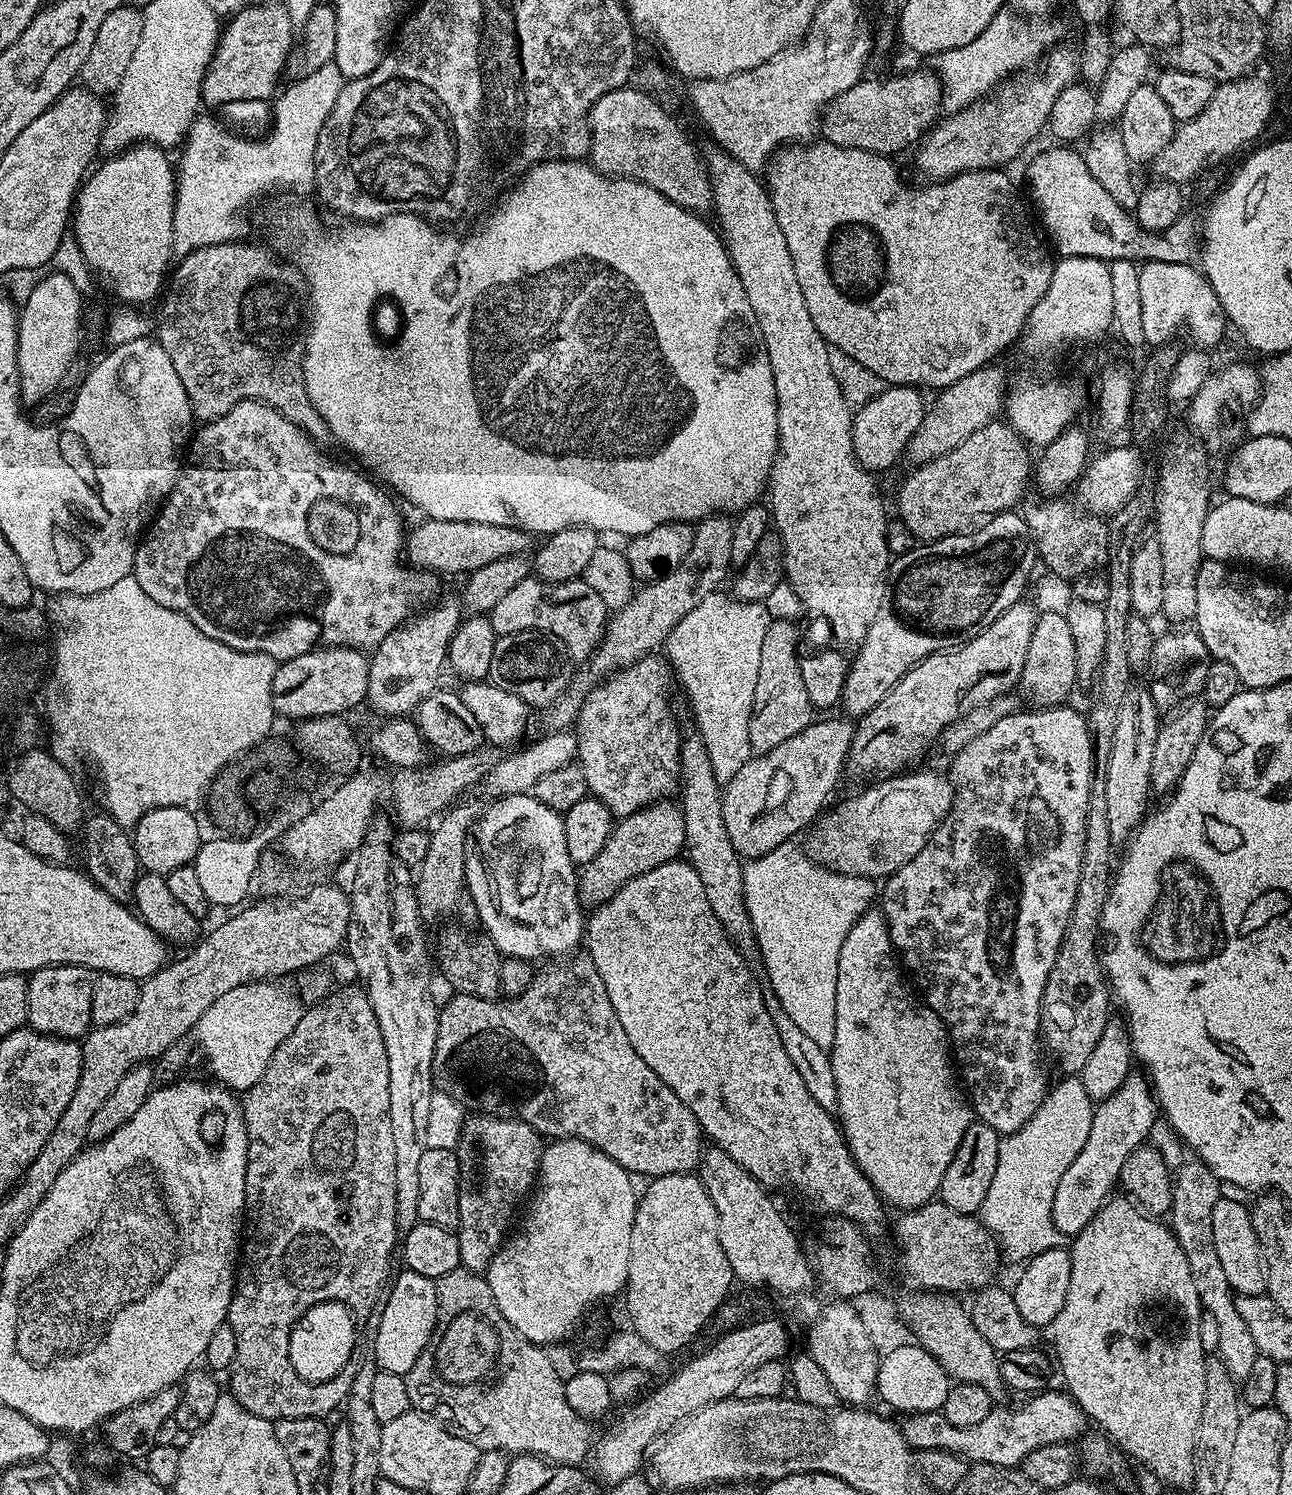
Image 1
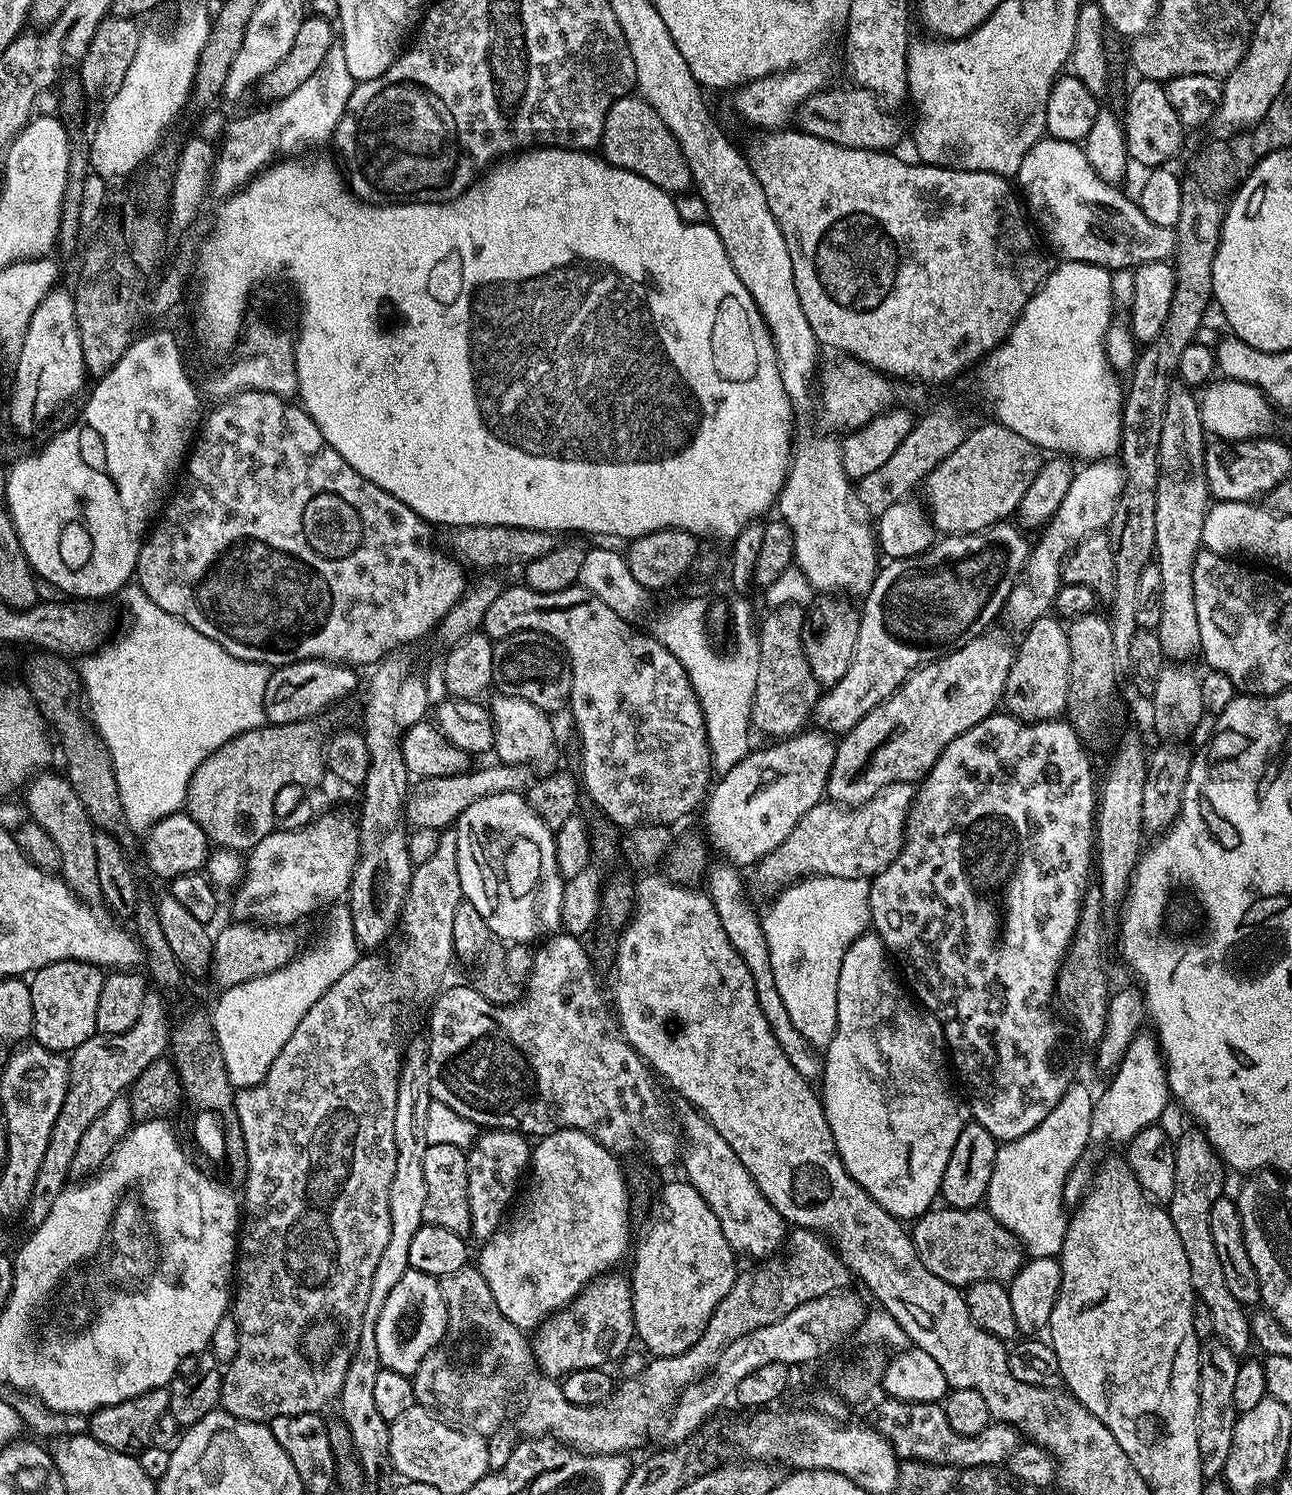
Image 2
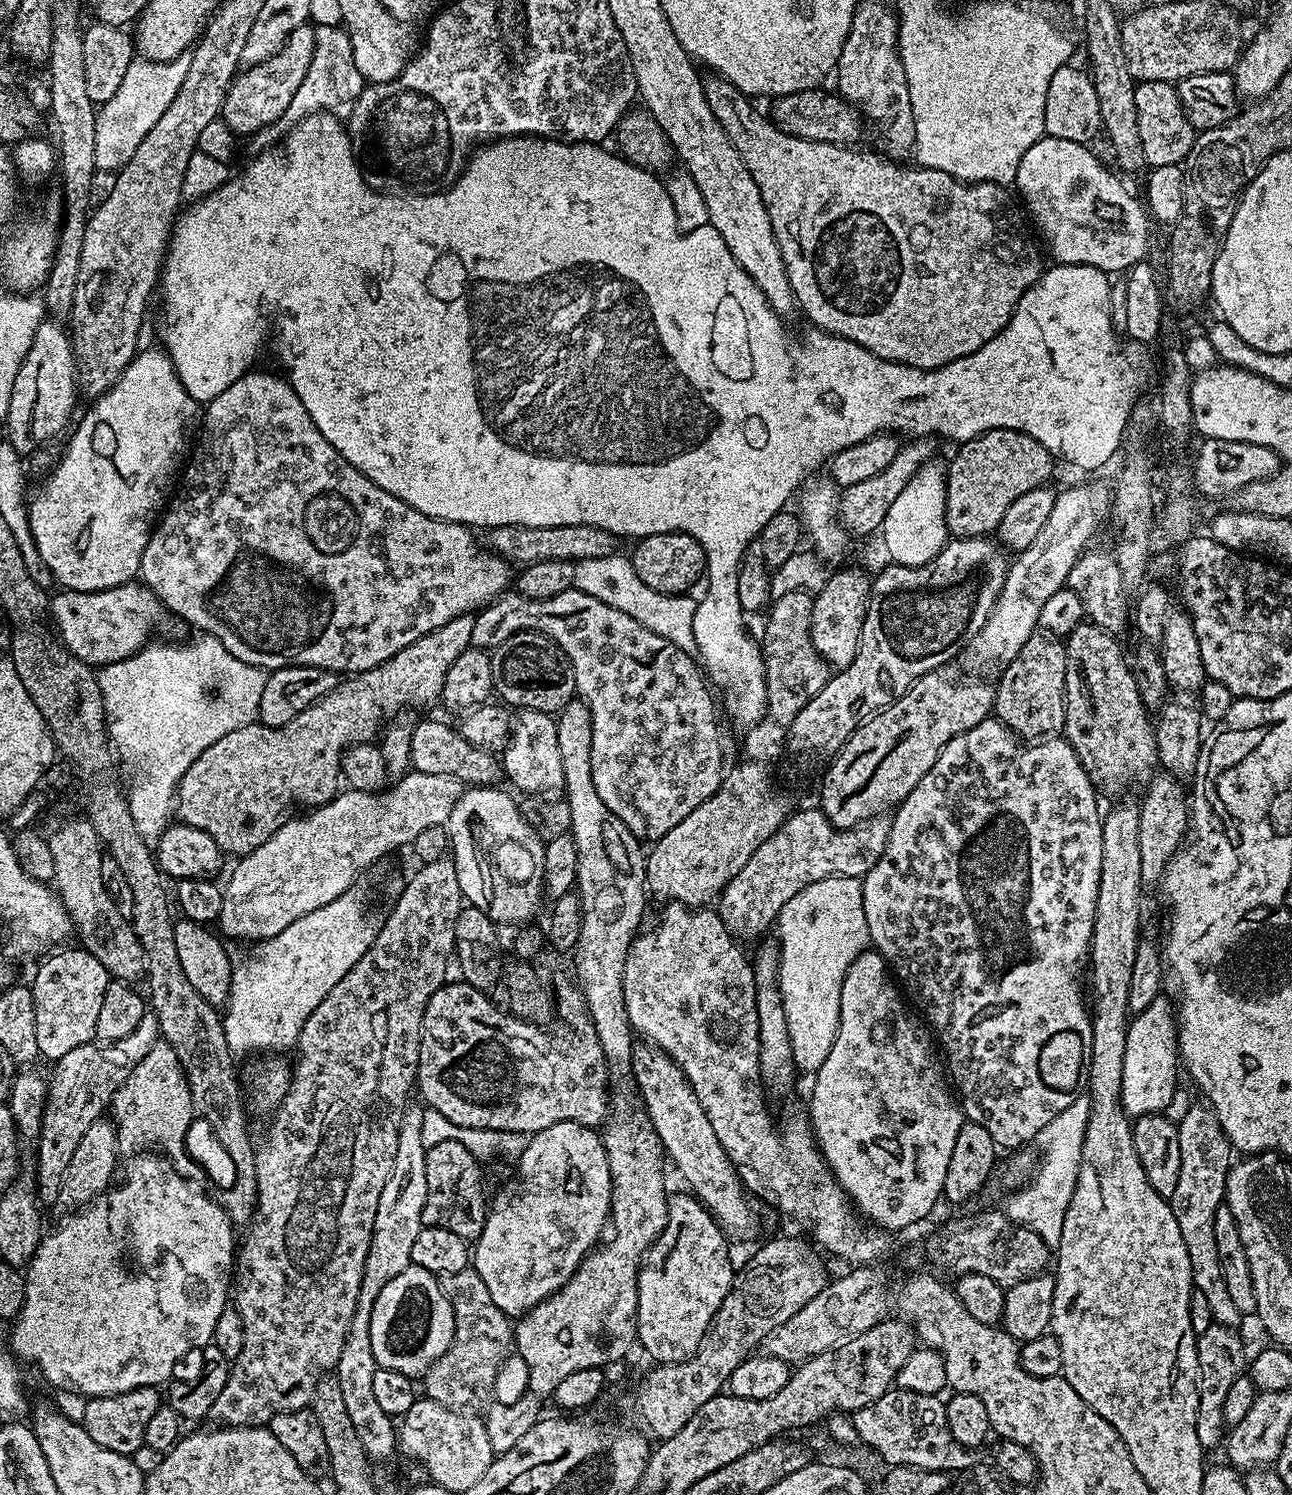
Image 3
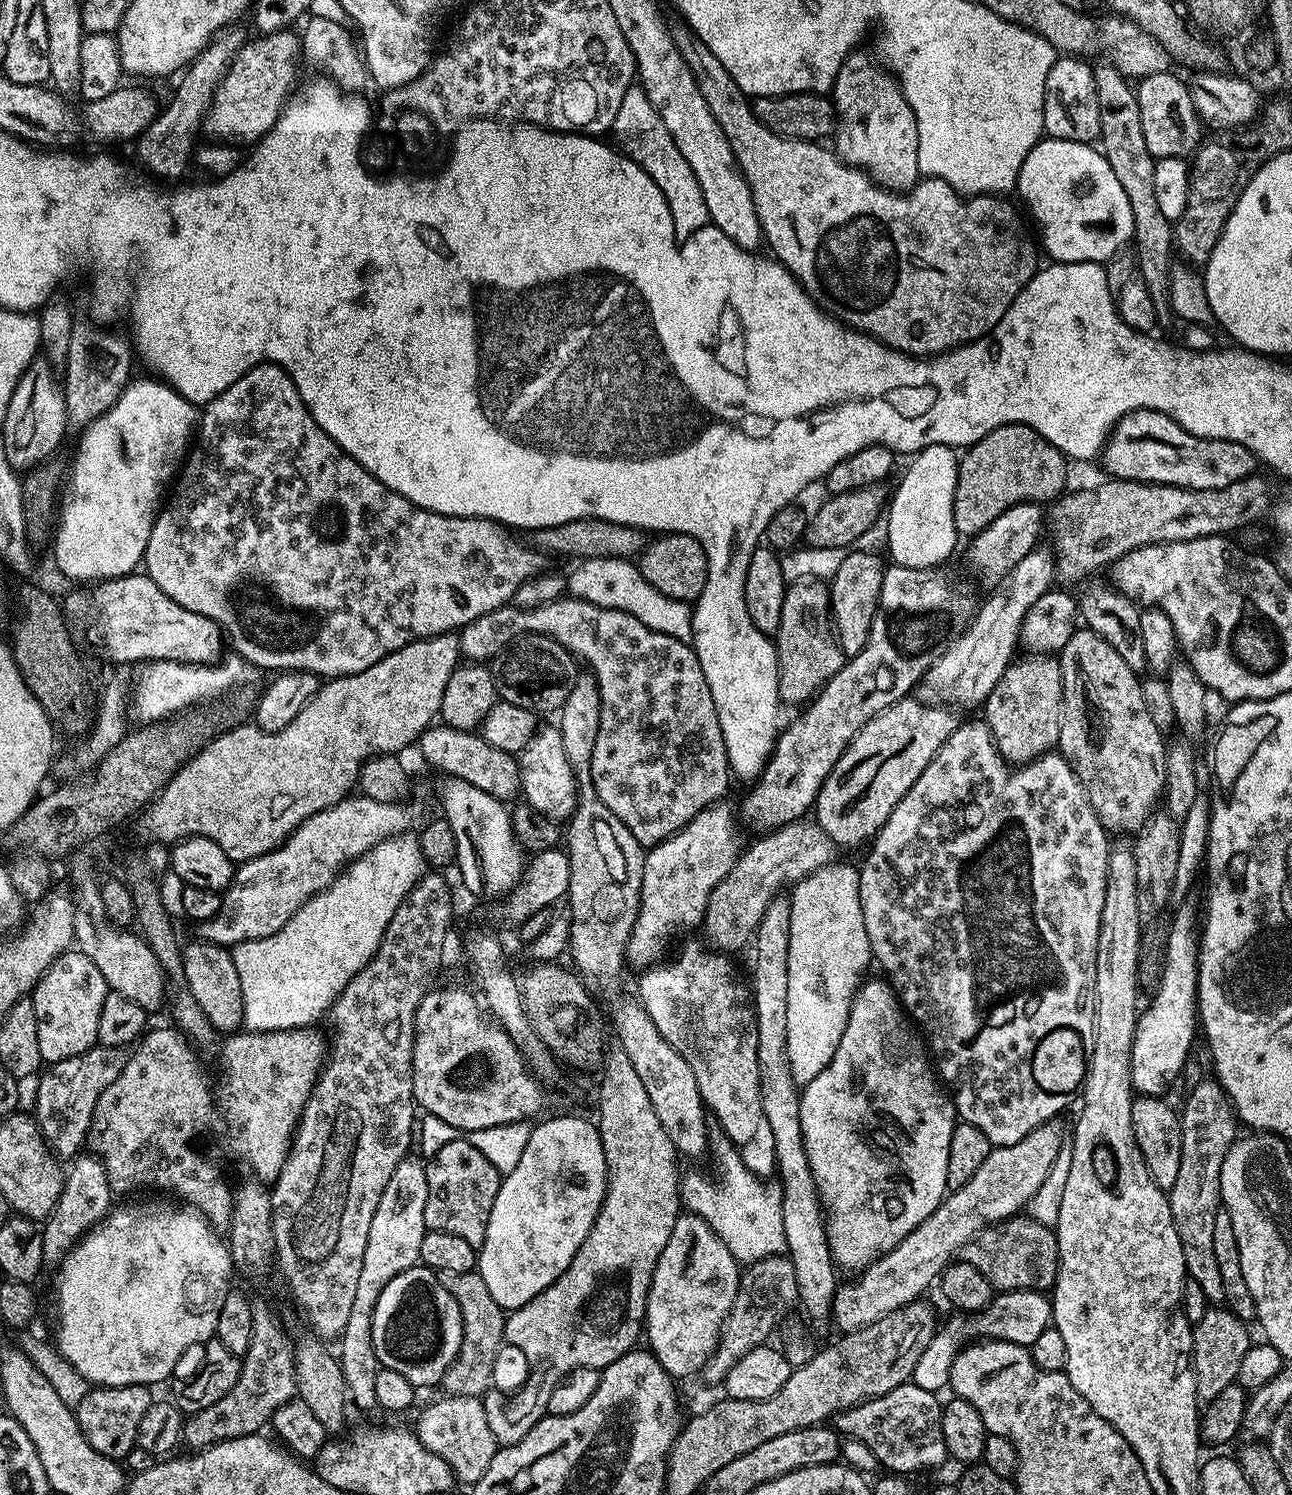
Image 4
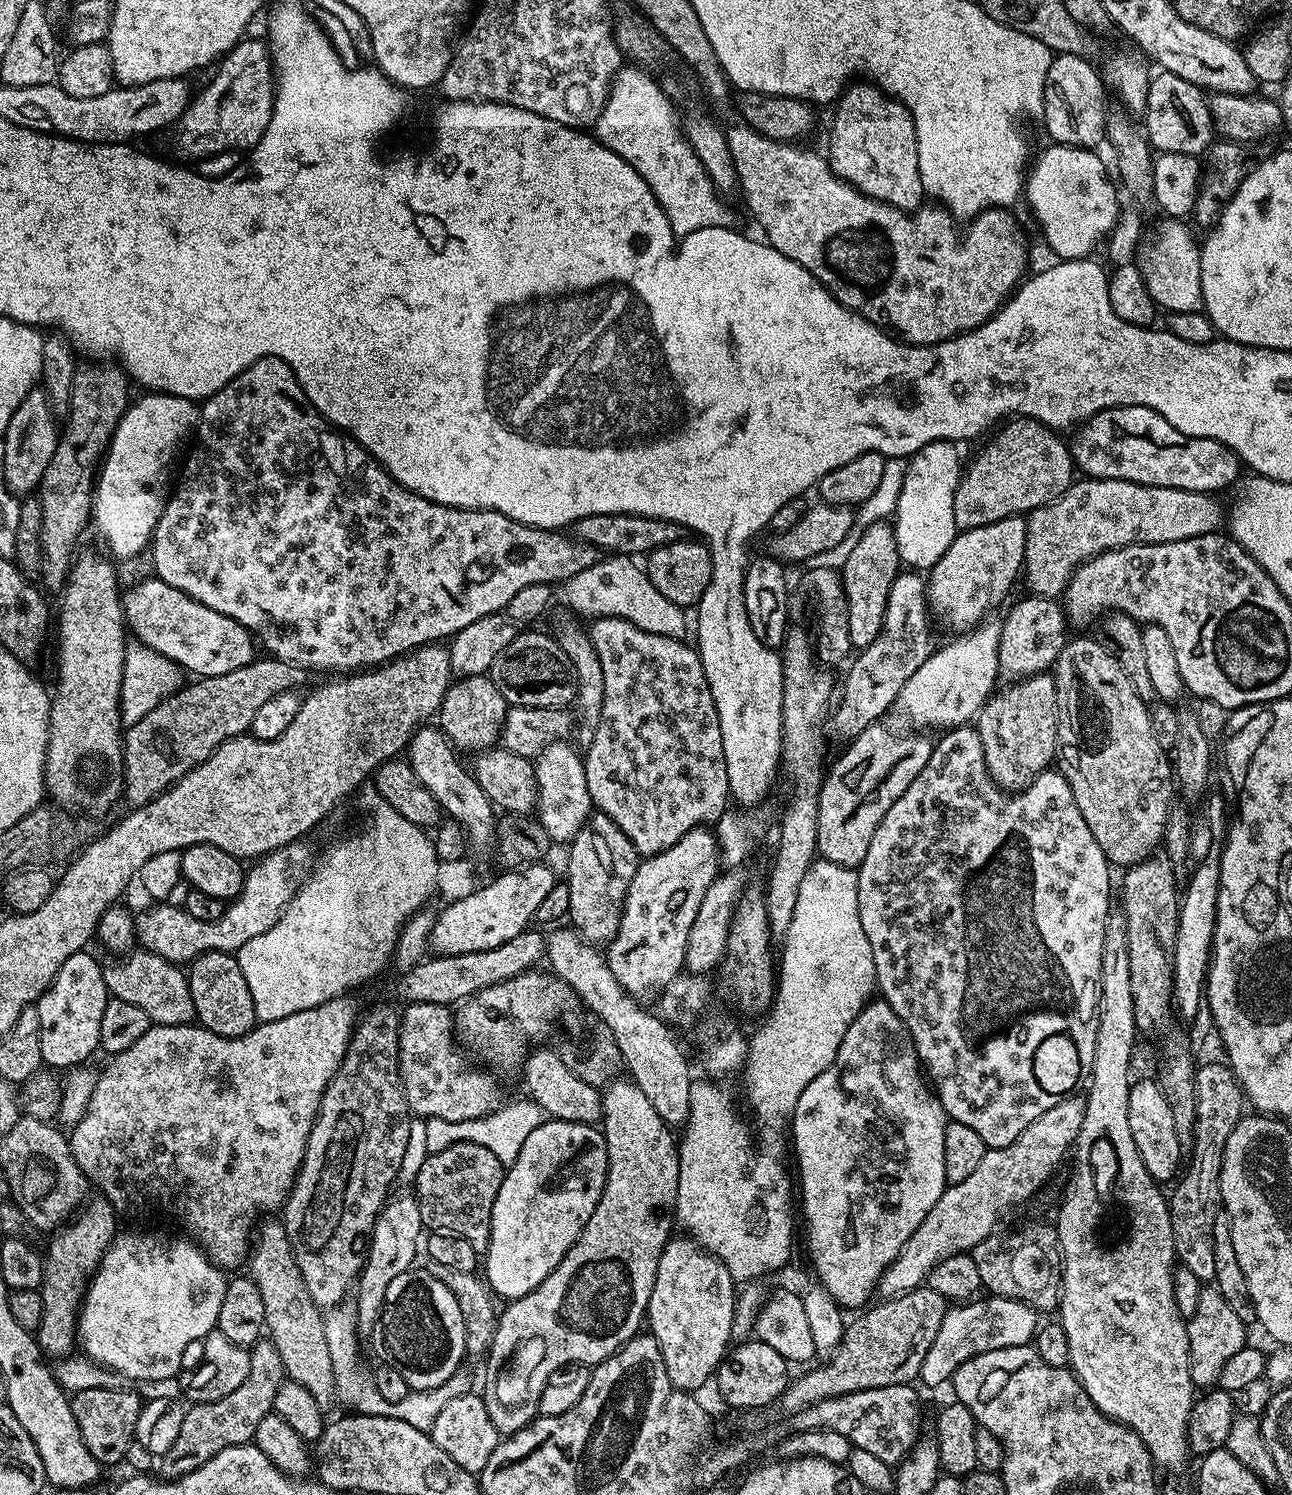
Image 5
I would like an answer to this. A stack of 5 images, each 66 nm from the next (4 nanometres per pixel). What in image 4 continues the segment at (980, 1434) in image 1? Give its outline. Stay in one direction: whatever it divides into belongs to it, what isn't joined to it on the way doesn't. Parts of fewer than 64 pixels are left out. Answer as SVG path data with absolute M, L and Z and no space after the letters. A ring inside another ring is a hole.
M909 1382L890 1390L890 1394L876 1396L873 1400L864 1400L852 1408L843 1408L834 1417L834 1427L841 1437L856 1439L868 1446L877 1465L892 1474L920 1472L923 1468L936 1468L943 1460L949 1459L946 1450L946 1438L942 1438L942 1400L937 1393L922 1390L922 1386Z

